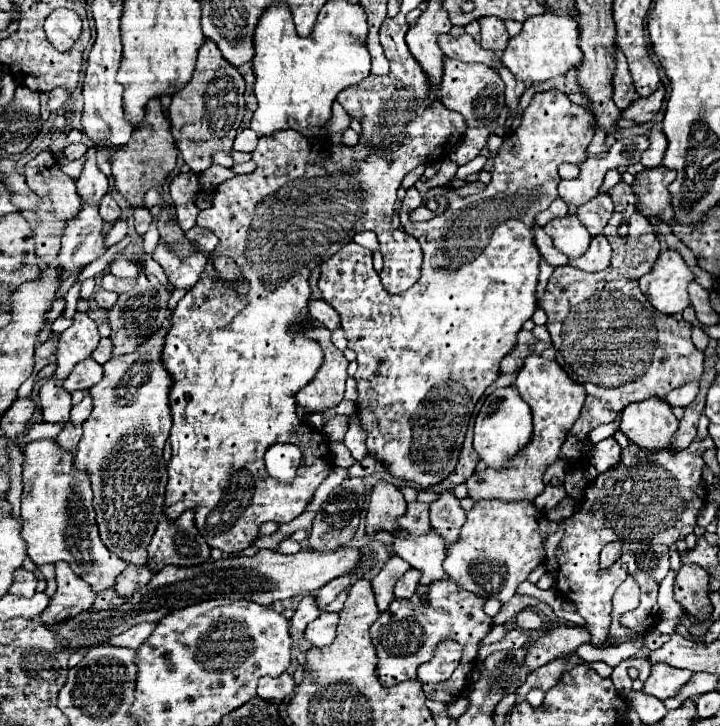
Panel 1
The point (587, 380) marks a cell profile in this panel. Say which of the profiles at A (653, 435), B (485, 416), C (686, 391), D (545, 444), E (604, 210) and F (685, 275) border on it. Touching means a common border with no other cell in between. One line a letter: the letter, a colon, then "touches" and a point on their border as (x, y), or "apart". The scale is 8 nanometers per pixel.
A: touches (639, 401)
B: apart
C: touches (679, 386)
D: touches (581, 406)
E: touches (611, 214)
F: touches (643, 292)

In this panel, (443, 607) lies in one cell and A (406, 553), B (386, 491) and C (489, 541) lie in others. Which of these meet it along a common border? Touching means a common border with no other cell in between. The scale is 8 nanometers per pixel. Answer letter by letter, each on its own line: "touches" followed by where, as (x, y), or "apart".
A: touches (433, 582)
B: apart
C: touches (463, 588)

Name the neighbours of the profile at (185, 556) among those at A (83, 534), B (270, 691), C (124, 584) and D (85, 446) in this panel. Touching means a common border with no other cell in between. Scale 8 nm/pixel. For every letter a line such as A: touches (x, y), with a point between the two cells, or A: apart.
A: apart
B: apart
C: touches (148, 568)
D: touches (151, 538)

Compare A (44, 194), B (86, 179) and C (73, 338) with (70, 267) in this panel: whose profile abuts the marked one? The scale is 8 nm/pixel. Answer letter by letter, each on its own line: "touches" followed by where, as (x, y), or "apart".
A: touches (76, 215)
B: touches (90, 205)
C: apart

